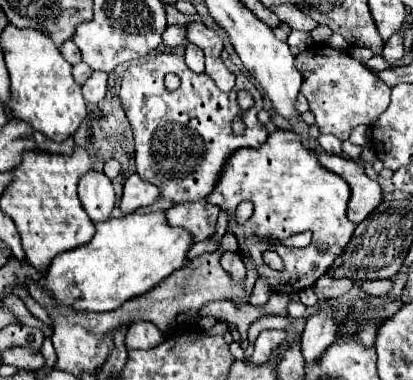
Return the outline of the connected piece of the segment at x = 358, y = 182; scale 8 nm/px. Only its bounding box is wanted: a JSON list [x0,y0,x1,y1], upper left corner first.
[318,154,382,224]

